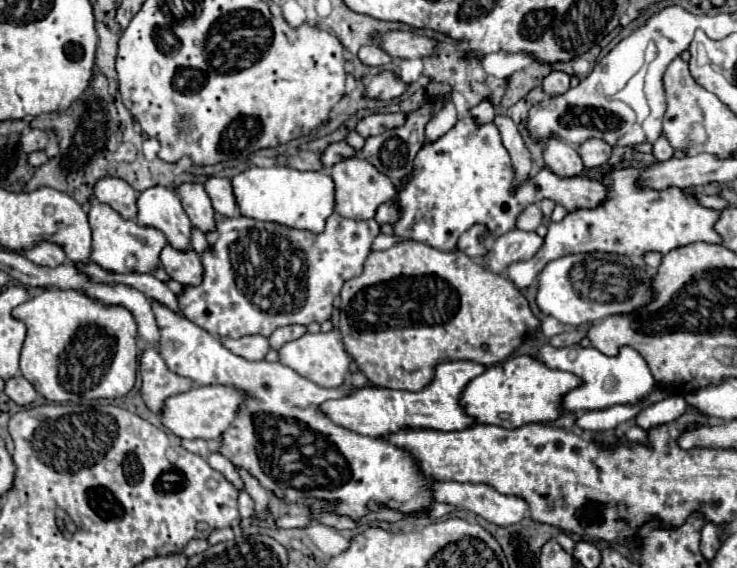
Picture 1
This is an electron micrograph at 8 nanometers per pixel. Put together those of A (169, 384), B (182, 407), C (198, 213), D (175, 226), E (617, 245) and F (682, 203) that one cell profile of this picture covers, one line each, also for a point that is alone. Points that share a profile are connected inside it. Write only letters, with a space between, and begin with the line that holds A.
A
B
C
D
E F

